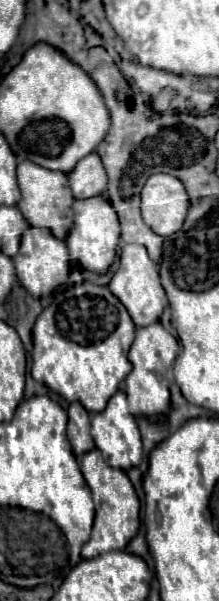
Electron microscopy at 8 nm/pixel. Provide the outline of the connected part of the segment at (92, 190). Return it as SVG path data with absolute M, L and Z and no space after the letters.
M90 154L82 158L74 172L68 174L70 190L74 198L84 200L90 196L100 196L106 192L106 170L102 166L102 160L98 154Z

